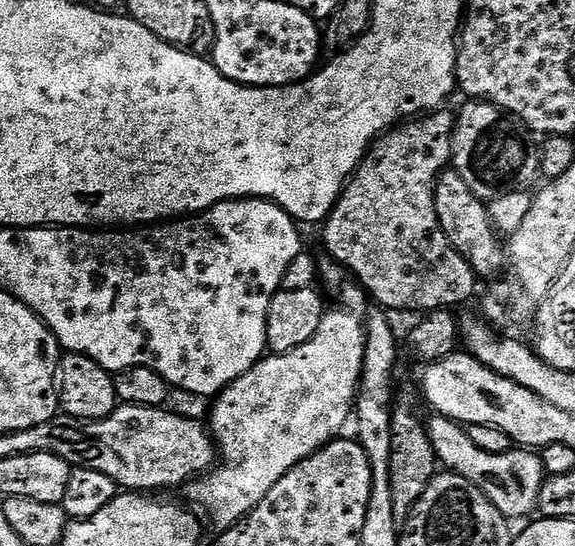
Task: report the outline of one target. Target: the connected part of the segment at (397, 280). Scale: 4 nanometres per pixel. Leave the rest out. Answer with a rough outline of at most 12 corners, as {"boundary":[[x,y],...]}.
{"boundary":[[442,108],[375,138],[325,253],[387,311],[458,308],[480,279],[434,199]]}

